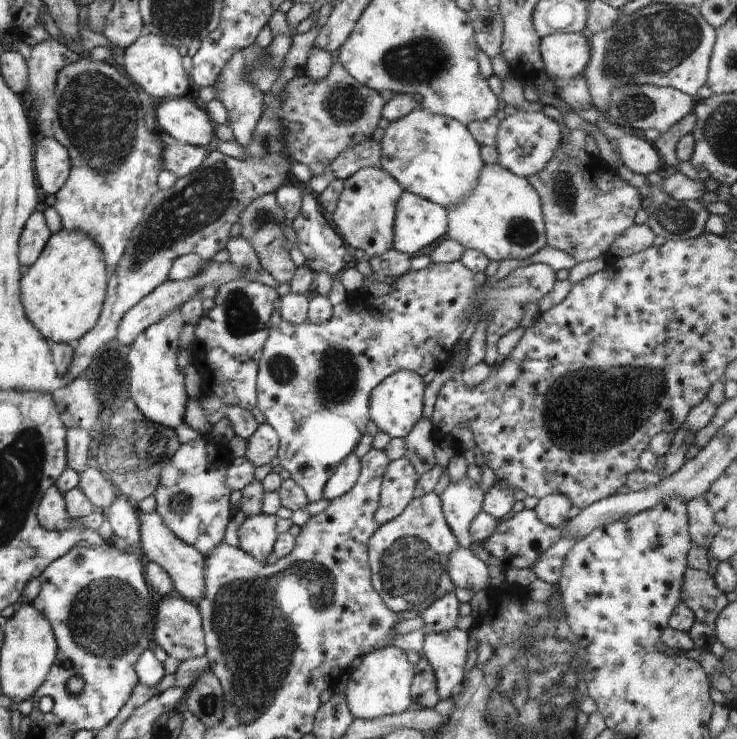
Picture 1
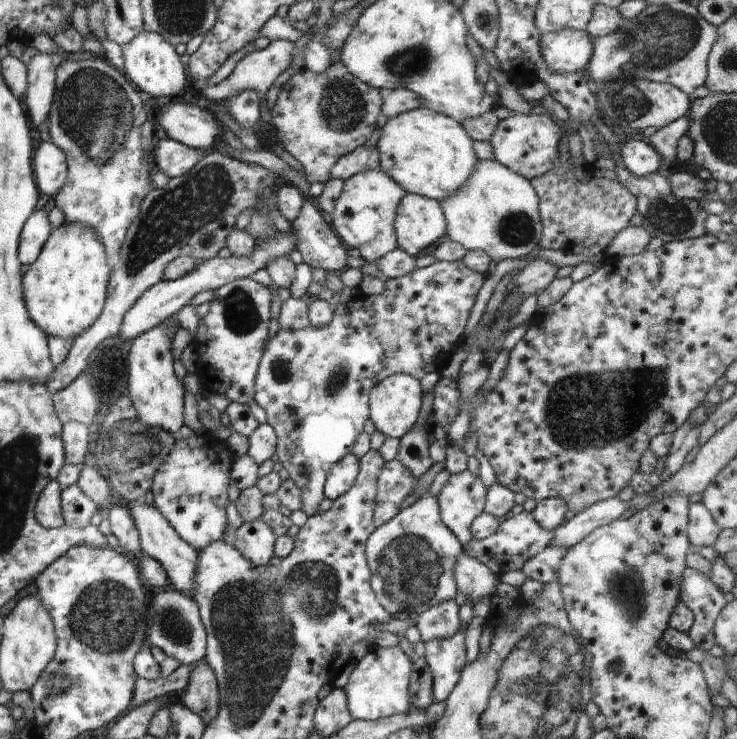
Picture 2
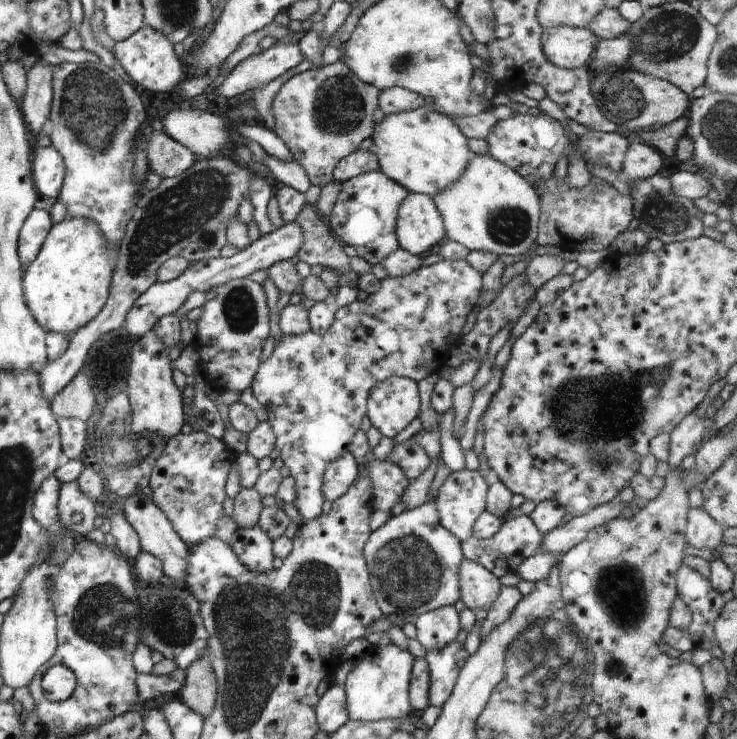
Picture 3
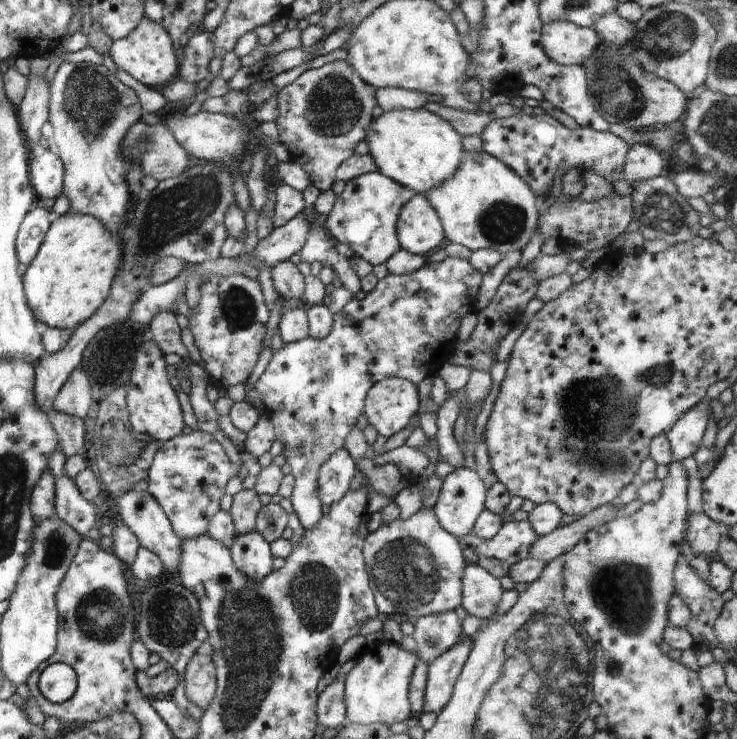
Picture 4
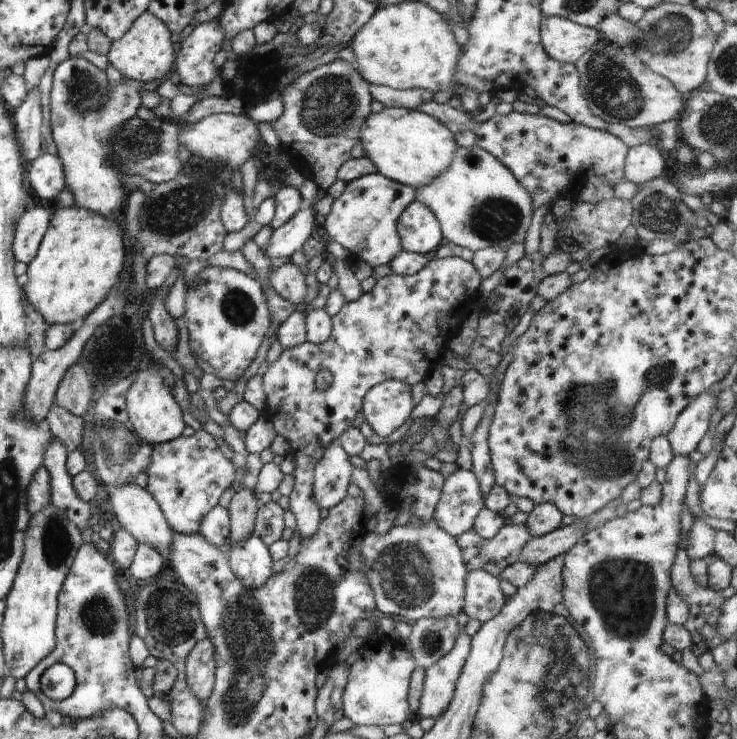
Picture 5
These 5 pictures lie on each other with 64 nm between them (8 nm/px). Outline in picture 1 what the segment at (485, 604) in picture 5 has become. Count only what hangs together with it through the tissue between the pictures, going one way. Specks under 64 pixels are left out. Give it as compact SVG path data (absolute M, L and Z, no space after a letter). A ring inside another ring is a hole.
M460 547L450 554L448 574L456 589L472 590L476 593L492 587L487 563L470 549Z

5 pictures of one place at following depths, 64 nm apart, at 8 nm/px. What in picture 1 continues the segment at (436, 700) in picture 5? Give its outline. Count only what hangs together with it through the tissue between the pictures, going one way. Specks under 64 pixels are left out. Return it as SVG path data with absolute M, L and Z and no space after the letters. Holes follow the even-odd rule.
M452 628L448 632L430 632L424 635L422 650L434 669L436 692L440 700L453 696L453 690L463 682L468 658L469 633Z

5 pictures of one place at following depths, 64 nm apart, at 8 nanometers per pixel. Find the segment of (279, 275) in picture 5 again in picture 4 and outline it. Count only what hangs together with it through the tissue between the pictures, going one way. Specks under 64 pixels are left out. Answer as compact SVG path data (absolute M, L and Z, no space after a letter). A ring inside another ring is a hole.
M290 259L276 264L271 268L271 277L279 296L292 300L303 300L304 296L304 277L300 274L297 265Z

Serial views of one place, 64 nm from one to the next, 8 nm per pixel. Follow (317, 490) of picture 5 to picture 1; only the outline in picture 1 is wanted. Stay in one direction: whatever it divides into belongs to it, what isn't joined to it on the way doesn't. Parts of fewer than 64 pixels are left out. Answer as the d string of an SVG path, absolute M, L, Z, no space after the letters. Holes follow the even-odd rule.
M349 454L331 473L328 482L323 490L323 498L331 501L346 494L356 481L361 471L359 458L354 454Z

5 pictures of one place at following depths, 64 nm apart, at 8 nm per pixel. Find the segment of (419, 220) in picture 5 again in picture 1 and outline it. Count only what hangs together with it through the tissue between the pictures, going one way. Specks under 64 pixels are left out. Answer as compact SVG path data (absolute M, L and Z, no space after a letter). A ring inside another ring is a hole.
M404 191L397 202L394 246L408 255L420 252L447 233L447 212L443 206Z

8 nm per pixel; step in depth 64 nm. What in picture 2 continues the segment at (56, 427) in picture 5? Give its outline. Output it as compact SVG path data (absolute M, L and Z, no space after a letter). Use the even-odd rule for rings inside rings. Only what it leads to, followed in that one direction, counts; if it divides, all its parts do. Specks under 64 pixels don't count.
M76 420L62 424L66 463L84 467L84 456L88 453L88 440L90 440L88 433L88 427Z

